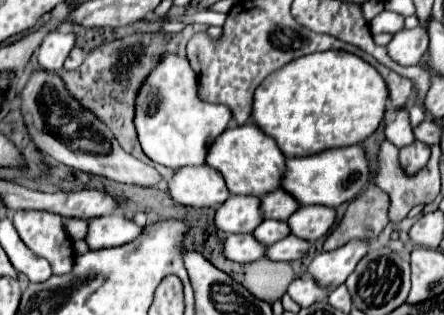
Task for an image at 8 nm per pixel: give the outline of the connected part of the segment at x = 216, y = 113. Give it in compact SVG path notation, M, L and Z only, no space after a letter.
M175 54L165 56L163 64L151 72L135 106L135 128L143 152L153 162L173 170L183 166L203 166L207 160L207 148L211 148L215 138L227 130L233 118L227 106L205 104L197 98L197 80L193 78L189 60Z

